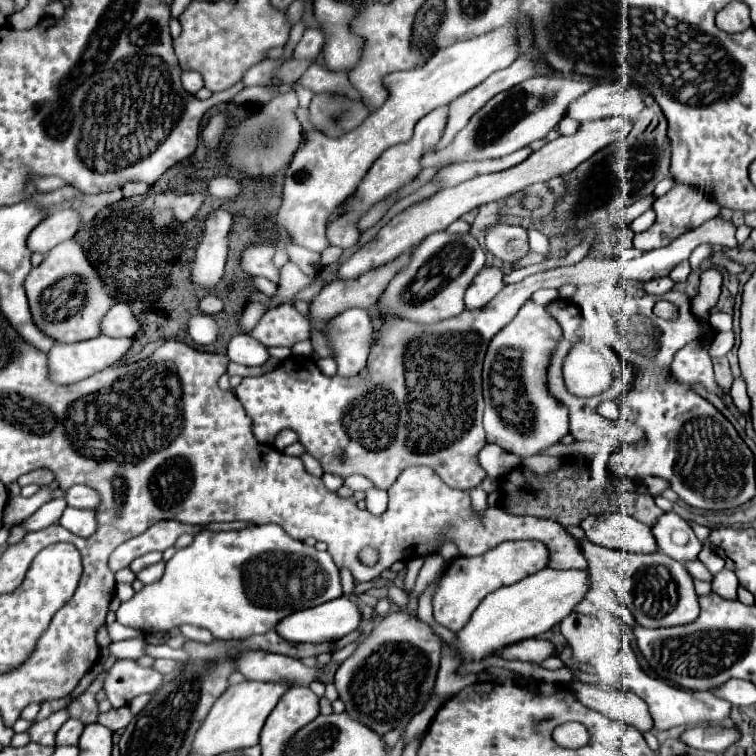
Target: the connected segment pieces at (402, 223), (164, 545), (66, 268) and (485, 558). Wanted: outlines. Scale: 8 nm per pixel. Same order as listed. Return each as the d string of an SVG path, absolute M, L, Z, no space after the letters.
M607 117L607 119L597 119L597 121L587 121L581 123L581 129L575 135L561 135L555 141L549 141L545 147L541 147L539 151L531 153L523 163L499 171L499 173L487 173L487 175L477 175L469 181L463 181L457 187L449 187L449 189L441 189L435 193L435 197L427 199L425 203L419 205L411 205L405 211L397 213L389 223L385 223L377 237L371 239L369 243L365 243L363 247L359 247L347 261L343 261L337 269L337 279L357 279L367 271L377 269L379 265L385 265L389 261L395 261L401 255L407 255L423 237L435 233L435 231L445 231L455 219L459 219L463 213L489 203L489 201L499 201L507 195L513 195L517 191L523 191L529 185L535 185L539 181L549 181L557 175L565 175L569 171L573 171L579 163L583 163L585 159L589 159L595 151L599 151L601 147L625 139L631 131L631 121L627 117Z
M177 521L155 523L143 535L133 537L133 539L119 545L109 557L109 569L113 573L117 573L119 569L129 567L131 561L137 559L137 557L143 557L151 551L169 549L179 535L183 535L183 533L197 535L199 531L203 531L203 527L191 527L191 525L183 525L183 523L177 523Z
M73 239L53 247L39 267L33 267L25 279L25 291L33 323L57 343L77 343L99 335L99 321L113 305L111 295L103 289L101 279Z
M505 541L495 549L487 551L479 557L455 557L451 565L445 569L445 575L439 581L439 587L433 595L433 617L443 627L453 633L459 631L471 617L471 613L479 607L487 593L513 585L525 579L529 573L537 573L547 567L547 549L539 541Z

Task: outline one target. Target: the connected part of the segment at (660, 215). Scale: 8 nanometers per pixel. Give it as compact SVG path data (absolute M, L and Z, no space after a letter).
M675 185L669 193L665 193L659 199L655 199L653 211L657 215L655 223L647 231L643 231L643 233L639 233L639 235L633 237L633 247L635 249L653 251L653 249L669 245L673 239L681 237L685 231L697 229L697 225L703 225L705 221L717 217L719 205L715 201L711 201L709 197L705 197L701 191L695 191L691 187L685 187L685 185Z

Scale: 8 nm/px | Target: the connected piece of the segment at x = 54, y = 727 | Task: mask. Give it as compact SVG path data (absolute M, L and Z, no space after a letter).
M61 709L53 715L49 715L45 721L39 721L39 723L33 723L27 733L31 737L33 743L39 743L39 745L45 745L45 747L55 747L55 735L59 731L59 727L69 719L69 711L67 709Z

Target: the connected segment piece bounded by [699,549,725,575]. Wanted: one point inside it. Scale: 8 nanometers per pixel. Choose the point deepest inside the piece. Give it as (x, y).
(714, 563)

